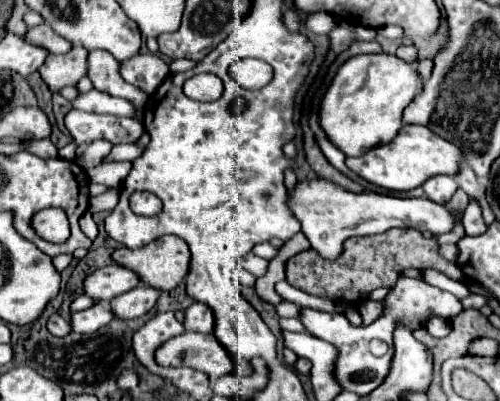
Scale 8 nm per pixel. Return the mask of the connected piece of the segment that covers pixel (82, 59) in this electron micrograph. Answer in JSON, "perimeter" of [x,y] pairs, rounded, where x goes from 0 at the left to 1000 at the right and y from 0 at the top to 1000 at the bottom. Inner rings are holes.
{"perimeter":[[[148,112],[148,122],[132,137],[100,137],[76,172],[84,202],[104,232],[116,232],[132,212],[152,212],[176,177],[172,142],[176,127],[168,127],[160,112]]]}

